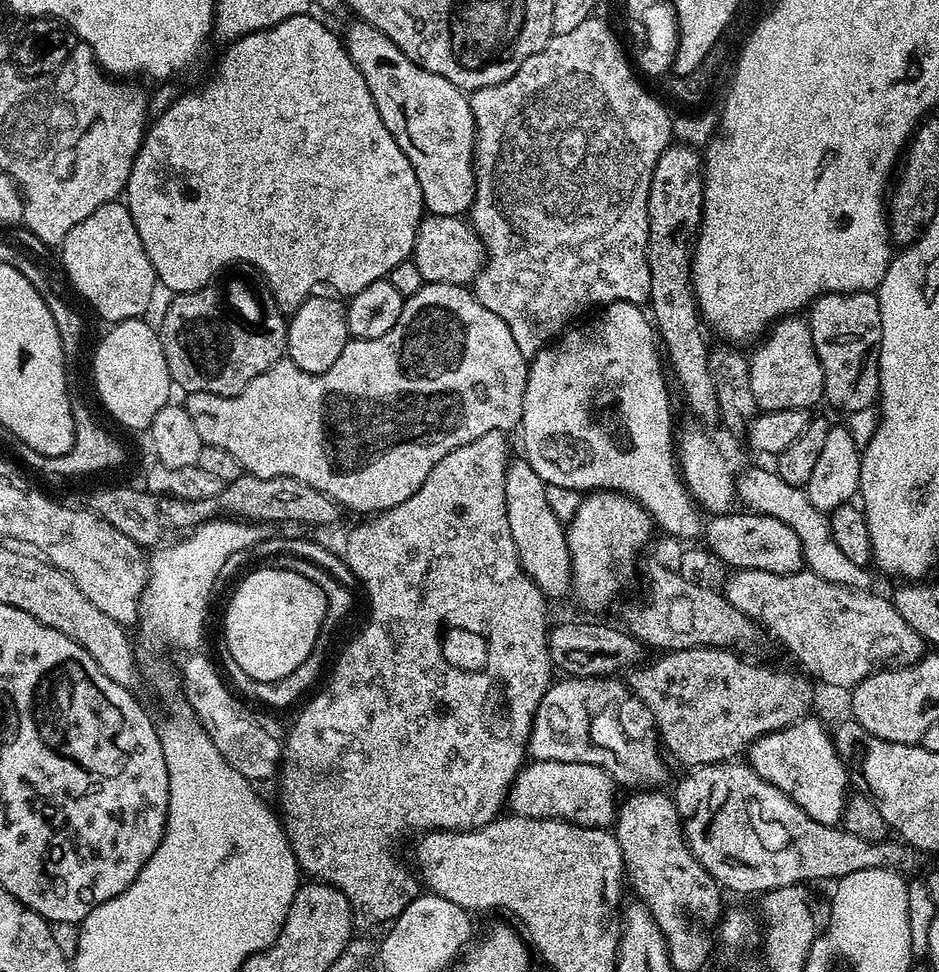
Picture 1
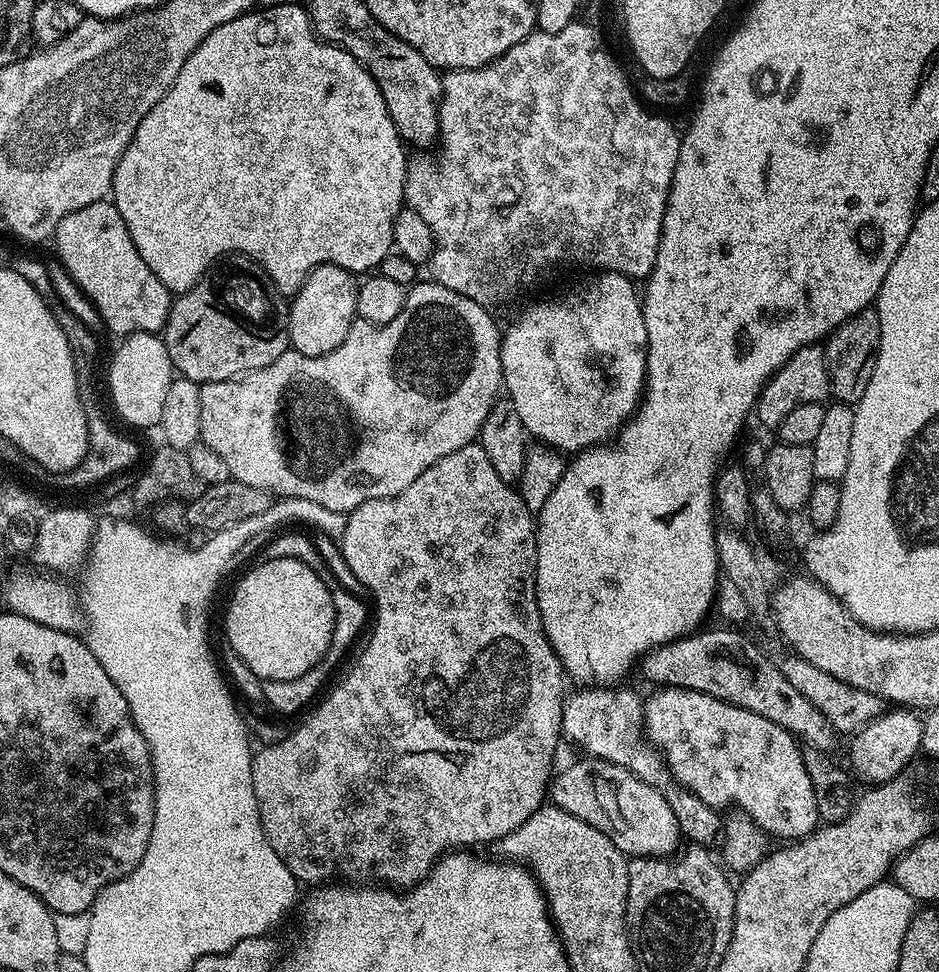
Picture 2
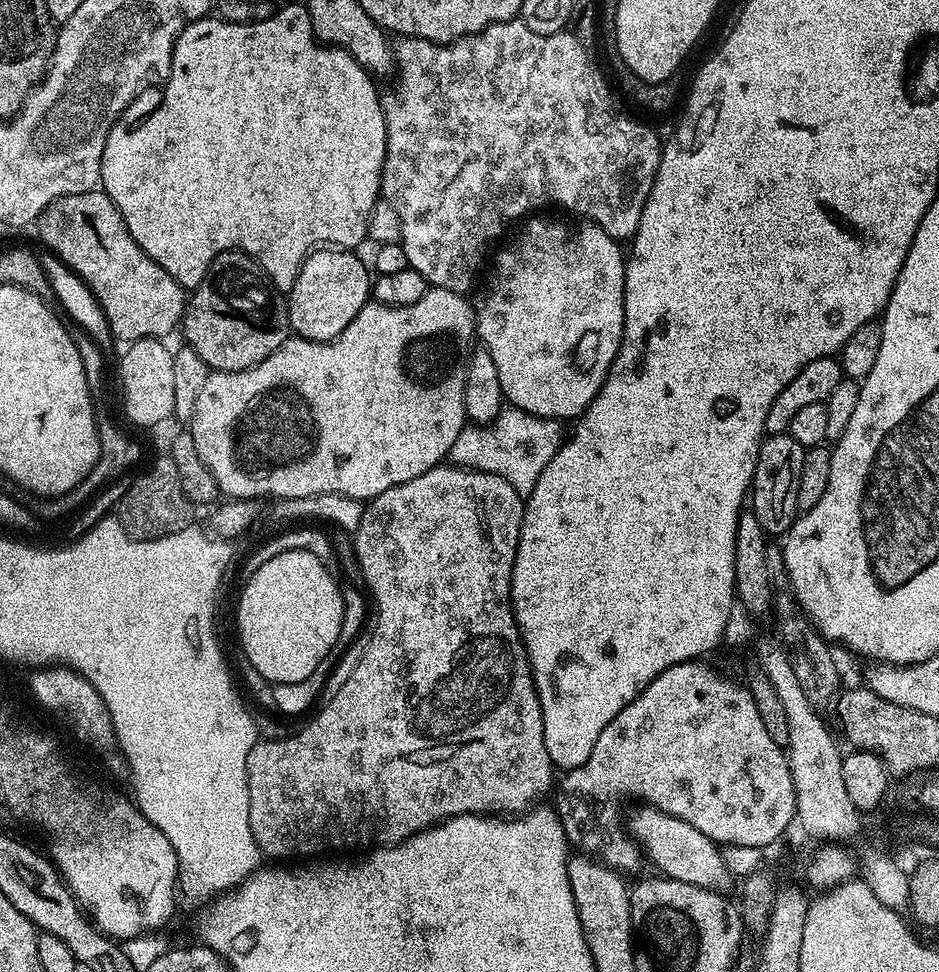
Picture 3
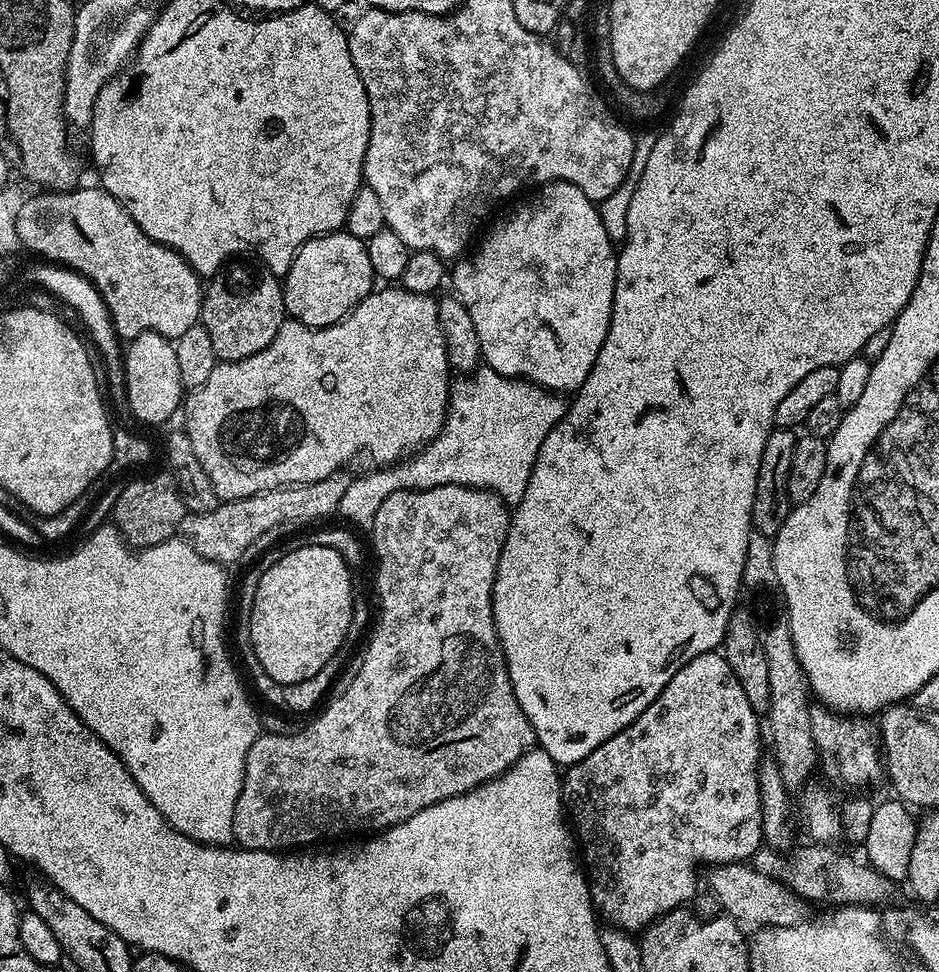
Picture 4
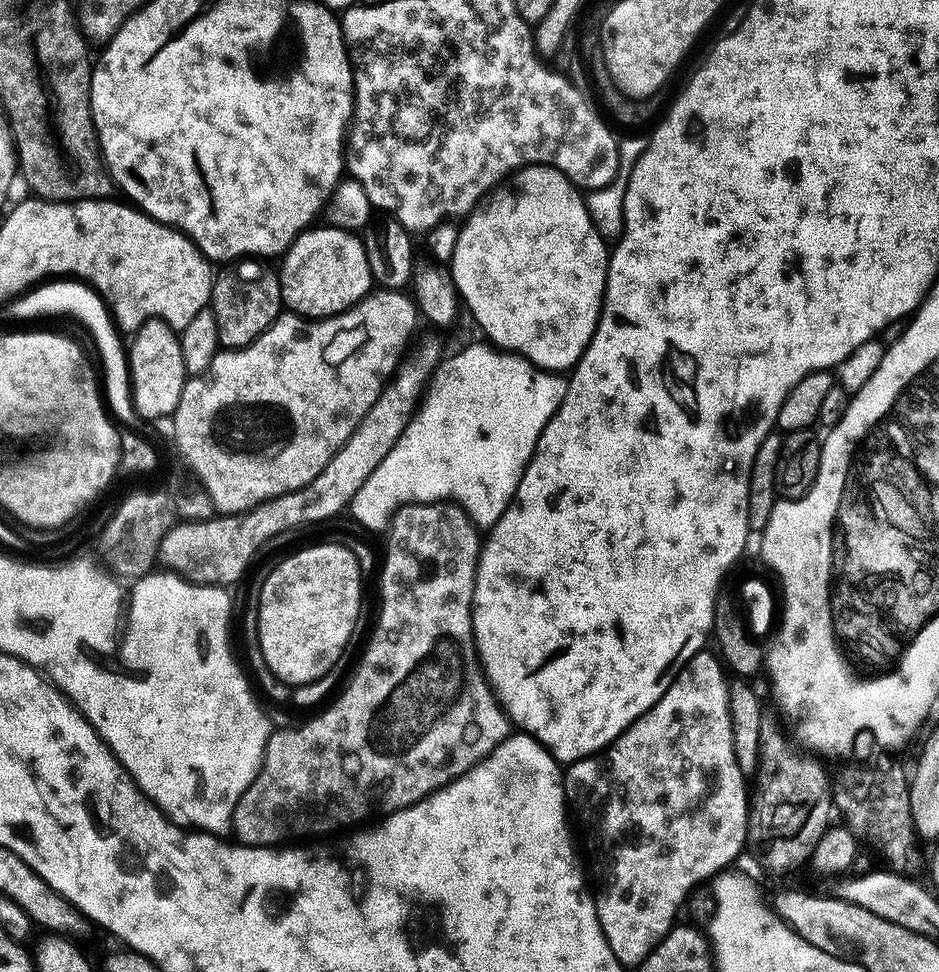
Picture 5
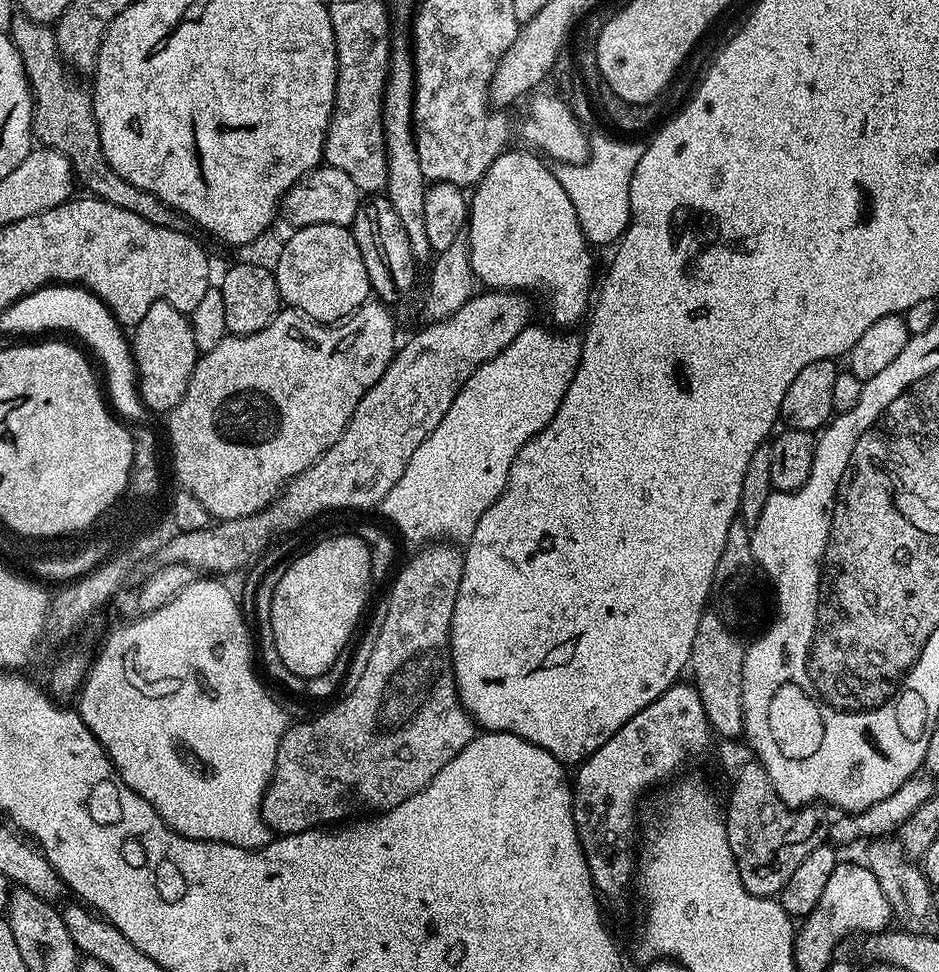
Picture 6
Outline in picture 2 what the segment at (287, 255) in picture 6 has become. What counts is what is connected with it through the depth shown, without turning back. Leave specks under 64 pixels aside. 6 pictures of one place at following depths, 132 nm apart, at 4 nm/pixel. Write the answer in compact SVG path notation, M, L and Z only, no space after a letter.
M319 264L290 300L288 342L291 351L303 356L321 356L342 346L356 316L357 287L357 277L342 270L342 266Z

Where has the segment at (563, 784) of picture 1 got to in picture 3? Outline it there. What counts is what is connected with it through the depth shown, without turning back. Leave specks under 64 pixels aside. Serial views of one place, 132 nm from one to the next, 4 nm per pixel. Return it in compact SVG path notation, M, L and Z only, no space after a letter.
M640 806L636 813L630 816L630 831L632 839L640 845L643 855L652 859L657 873L663 874L669 880L690 882L690 886L723 889L724 883L730 880L730 873L723 862L721 849L702 830L694 830L690 822L682 822L682 818L674 818L662 810L651 806Z

